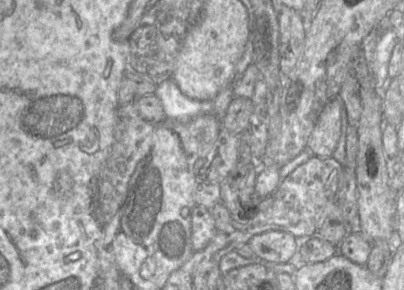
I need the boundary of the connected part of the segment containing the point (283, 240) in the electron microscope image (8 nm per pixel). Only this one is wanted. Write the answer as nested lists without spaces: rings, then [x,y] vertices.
[[[267,231],[253,236],[249,242],[254,255],[262,260],[286,263],[296,252],[296,238],[283,231]]]

